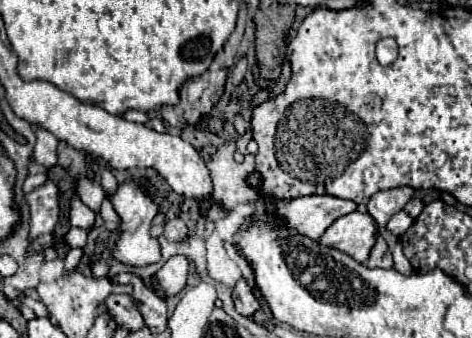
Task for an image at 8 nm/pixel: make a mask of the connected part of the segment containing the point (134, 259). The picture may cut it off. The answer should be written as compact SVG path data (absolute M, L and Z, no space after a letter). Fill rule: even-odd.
M131 182L121 184L119 190L113 196L109 196L109 200L113 202L115 212L123 220L121 234L119 234L117 248L115 248L115 258L119 262L125 262L125 264L131 264L131 266L147 266L147 264L159 262L159 258L161 258L161 254L159 254L159 242L153 236L149 236L151 220L157 214L157 204L145 194L143 188L135 186Z

